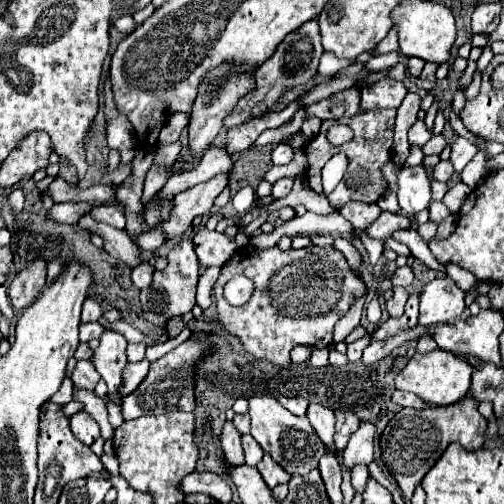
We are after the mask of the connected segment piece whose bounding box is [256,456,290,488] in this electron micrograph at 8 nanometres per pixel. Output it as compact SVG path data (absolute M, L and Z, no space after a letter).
M264 456L256 468L260 470L262 478L266 480L266 484L268 484L270 488L274 488L274 486L290 480L290 474L288 474L278 462L274 462L272 456Z

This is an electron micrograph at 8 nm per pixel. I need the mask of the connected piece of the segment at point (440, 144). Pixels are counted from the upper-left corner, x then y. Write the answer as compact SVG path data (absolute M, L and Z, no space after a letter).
M436 134L432 136L424 146L422 146L422 152L428 156L428 154L440 154L446 146L446 138L442 134Z

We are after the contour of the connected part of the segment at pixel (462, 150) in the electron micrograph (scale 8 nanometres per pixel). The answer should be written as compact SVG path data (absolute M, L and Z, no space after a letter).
M456 138L454 142L452 142L452 154L450 154L450 162L454 164L454 170L456 172L462 172L464 170L464 166L472 160L472 156L478 152L478 148L470 142L470 140L466 140L466 138Z

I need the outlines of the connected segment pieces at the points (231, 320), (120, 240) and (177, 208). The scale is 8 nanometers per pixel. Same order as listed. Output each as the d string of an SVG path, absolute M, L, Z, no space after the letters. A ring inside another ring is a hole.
M254 246L238 248L238 252L222 266L214 284L220 326L236 336L248 354L280 368L292 364L290 350L298 344L318 348L330 346L336 322L350 310L352 298L358 298L364 292L364 282L348 268L344 254L334 246L310 246L302 250L278 250L276 246L268 250L258 250ZM238 274L244 274L254 282L254 294L244 306L234 308L224 300L222 288Z
M90 214L82 216L78 226L92 232L92 234L102 236L104 238L104 250L113 258L122 260L126 266L134 268L134 266L144 262L144 258L140 258L138 244L134 244L132 238L124 230L116 230L116 228L112 228L108 224L96 222Z
M218 174L212 180L204 184L196 184L194 188L188 188L180 192L174 198L174 204L170 208L168 220L160 220L154 226L148 226L144 220L144 212L138 212L138 220L142 226L142 232L154 232L160 230L166 236L166 244L172 240L178 240L180 236L186 234L188 228L192 228L192 220L196 216L210 214L212 204L216 196L228 186L228 174Z

